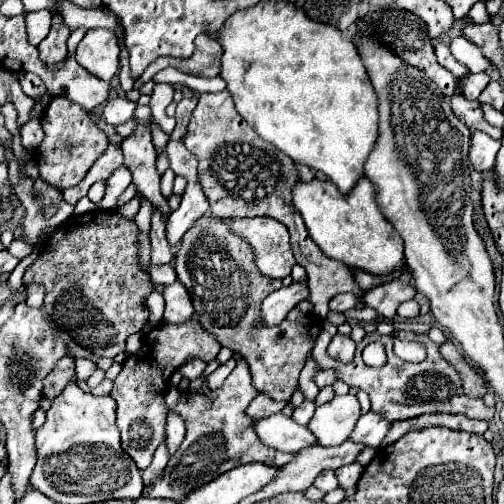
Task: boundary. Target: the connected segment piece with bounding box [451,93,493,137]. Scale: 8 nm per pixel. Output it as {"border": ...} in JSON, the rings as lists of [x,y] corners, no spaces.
{"border":[[[461,93],[451,97],[451,109],[459,121],[463,121],[471,131],[485,131],[493,137],[493,127],[483,119],[477,101],[467,101]]]}

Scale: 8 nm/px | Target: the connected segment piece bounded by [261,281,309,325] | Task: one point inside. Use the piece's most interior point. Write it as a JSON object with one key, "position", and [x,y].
{"position":[275,307]}

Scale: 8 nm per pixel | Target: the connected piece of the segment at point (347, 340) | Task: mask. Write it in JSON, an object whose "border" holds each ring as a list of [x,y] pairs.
{"border":[[[337,333],[327,347],[327,353],[333,359],[339,359],[341,363],[351,363],[353,355],[355,355],[355,341],[349,335],[339,335]]]}

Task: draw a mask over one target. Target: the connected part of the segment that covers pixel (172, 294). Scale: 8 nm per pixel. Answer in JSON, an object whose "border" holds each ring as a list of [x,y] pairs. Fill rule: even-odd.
{"border":[[[179,281],[165,285],[163,299],[165,299],[165,321],[167,323],[183,323],[191,319],[193,305],[189,301],[189,293],[185,293]]]}

